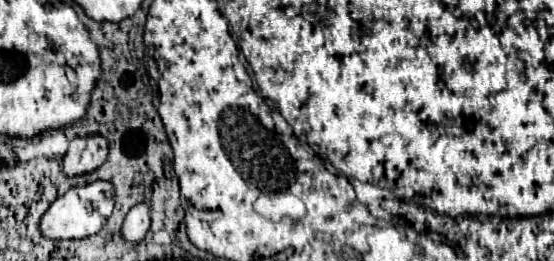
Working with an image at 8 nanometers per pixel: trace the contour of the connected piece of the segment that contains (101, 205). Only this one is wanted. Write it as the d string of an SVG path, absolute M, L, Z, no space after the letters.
M94 180L84 186L74 186L46 210L46 214L40 220L40 230L46 238L52 238L52 240L88 238L96 234L112 216L114 202L116 202L114 196L116 196L114 184L108 180Z

